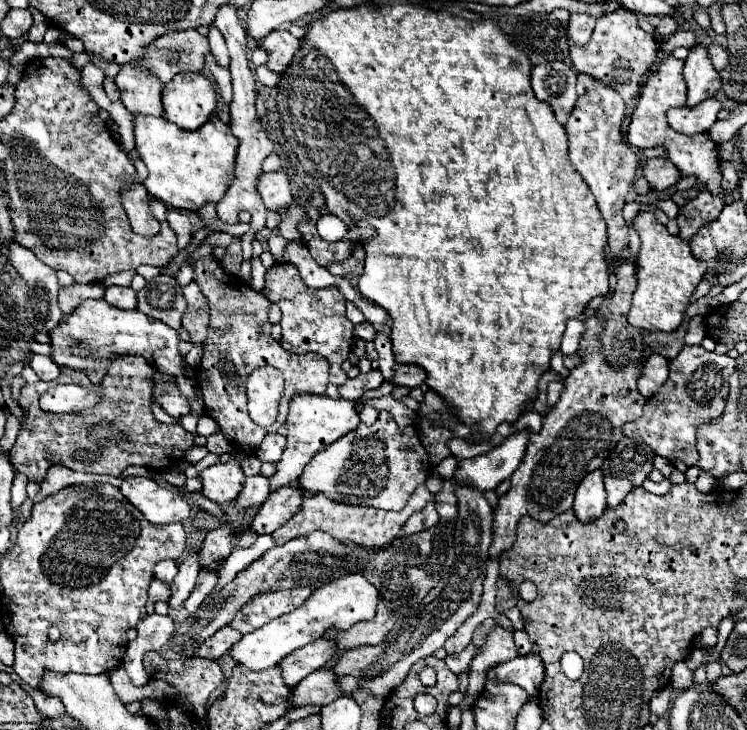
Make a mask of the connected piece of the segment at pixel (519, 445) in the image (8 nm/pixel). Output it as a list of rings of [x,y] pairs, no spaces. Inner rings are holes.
[[[528,428],[520,430],[508,436],[500,446],[492,448],[490,452],[458,462],[454,478],[458,482],[468,482],[482,492],[488,488],[496,488],[502,480],[510,478],[522,462],[530,438],[528,434],[532,434]]]

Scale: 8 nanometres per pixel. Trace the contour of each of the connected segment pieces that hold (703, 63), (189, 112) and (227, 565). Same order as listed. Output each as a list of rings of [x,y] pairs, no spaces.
[[[702,44],[690,48],[690,54],[684,62],[684,78],[688,84],[688,104],[696,106],[702,100],[718,94],[722,88],[722,78],[718,70],[712,66],[708,50]]]
[[[182,72],[162,92],[164,116],[182,130],[198,130],[216,108],[216,90],[204,74]]]
[[[262,534],[262,536],[258,536],[258,540],[250,548],[232,550],[232,554],[224,560],[222,570],[218,570],[218,586],[214,586],[214,590],[208,594],[208,597],[220,592],[226,586],[226,582],[232,582],[234,576],[240,570],[244,570],[246,566],[250,566],[254,560],[258,560],[266,550],[270,550],[274,546],[276,546],[274,538],[270,534]]]

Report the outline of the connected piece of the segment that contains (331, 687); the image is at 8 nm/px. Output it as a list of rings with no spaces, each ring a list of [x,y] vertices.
[[[318,670],[306,676],[302,682],[294,686],[294,708],[308,706],[308,704],[326,706],[334,702],[338,696],[342,696],[334,680],[336,676],[332,674],[332,670]]]

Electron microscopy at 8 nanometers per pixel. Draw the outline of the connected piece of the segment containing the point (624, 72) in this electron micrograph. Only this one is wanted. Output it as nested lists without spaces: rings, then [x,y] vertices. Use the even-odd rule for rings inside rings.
[[[620,8],[608,16],[600,16],[586,46],[570,44],[570,58],[574,68],[580,74],[592,76],[594,80],[600,80],[602,84],[618,90],[626,104],[638,100],[638,92],[642,90],[646,78],[652,74],[652,68],[658,64],[658,52],[660,44],[640,28],[638,14],[628,8]]]

